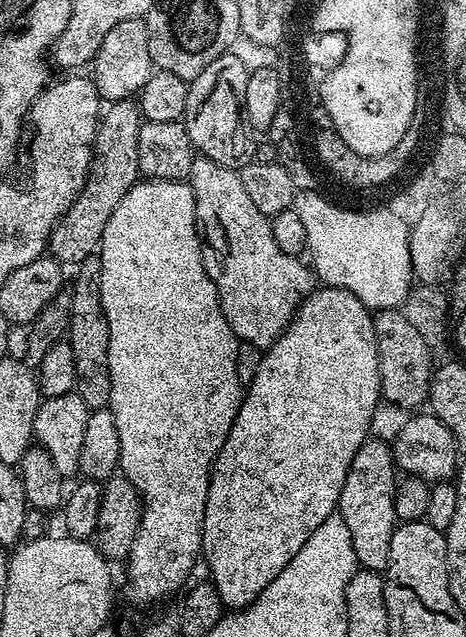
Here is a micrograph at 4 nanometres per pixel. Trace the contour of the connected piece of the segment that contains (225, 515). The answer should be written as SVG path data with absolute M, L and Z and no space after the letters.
M323 285L315 289L302 302L302 307L290 321L290 327L280 335L276 341L263 353L260 368L256 368L256 376L245 387L242 403L236 412L236 420L228 432L228 440L224 440L224 448L220 448L214 468L210 471L210 487L206 511L202 521L202 549L204 562L210 565L209 577L218 590L223 607L227 611L237 612L251 606L258 597L280 576L280 572L304 548L304 544L324 524L326 518L335 513L338 497L342 495L344 480L348 476L348 468L356 456L356 452L368 440L366 434L374 422L374 413L378 410L378 402L382 398L382 385L380 384L380 364L378 363L378 345L374 335L374 319L371 311L352 292L342 290L340 287Z

